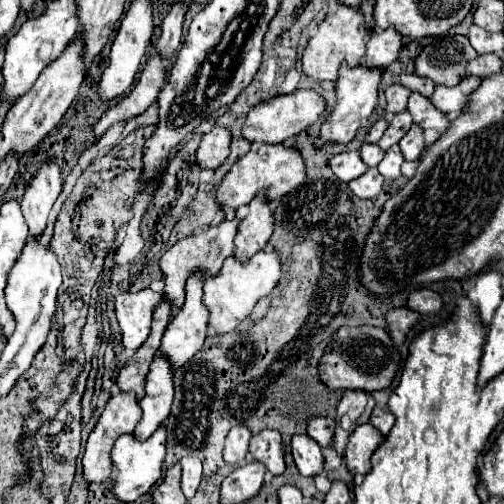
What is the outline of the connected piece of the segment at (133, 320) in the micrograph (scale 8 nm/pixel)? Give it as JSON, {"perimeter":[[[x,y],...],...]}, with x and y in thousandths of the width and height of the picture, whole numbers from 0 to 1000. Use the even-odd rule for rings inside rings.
{"perimeter":[[[286,571],[278,579],[250,579],[230,591],[230,631],[242,655],[242,683],[250,690],[250,702],[262,706],[278,683],[298,663],[302,643],[302,619],[317,603],[321,583],[302,579],[298,571]]]}

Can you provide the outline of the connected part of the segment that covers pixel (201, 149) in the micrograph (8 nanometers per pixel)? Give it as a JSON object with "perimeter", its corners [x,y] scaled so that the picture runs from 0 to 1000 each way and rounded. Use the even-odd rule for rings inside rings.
{"perimeter":[[[425,250],[397,278],[389,302],[389,325],[397,337],[433,333],[456,306],[456,262],[444,250]]]}

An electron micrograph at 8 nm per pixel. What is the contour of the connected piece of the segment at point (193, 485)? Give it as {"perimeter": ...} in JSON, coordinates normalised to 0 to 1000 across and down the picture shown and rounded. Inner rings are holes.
{"perimeter":[[[361,909],[361,976],[377,992],[401,948],[401,917],[393,909]]]}

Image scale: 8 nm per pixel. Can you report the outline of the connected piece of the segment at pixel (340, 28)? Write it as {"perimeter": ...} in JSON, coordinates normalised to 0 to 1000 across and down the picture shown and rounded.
{"perimeter":[[[671,12],[671,20],[643,36],[643,44],[631,52],[627,67],[611,79],[603,107],[599,107],[599,139],[611,155],[623,159],[667,159],[671,135],[679,123],[690,131],[710,131],[718,111],[726,107],[726,83],[734,75],[734,63],[722,56],[722,32],[710,24],[710,16],[694,12]]]}

